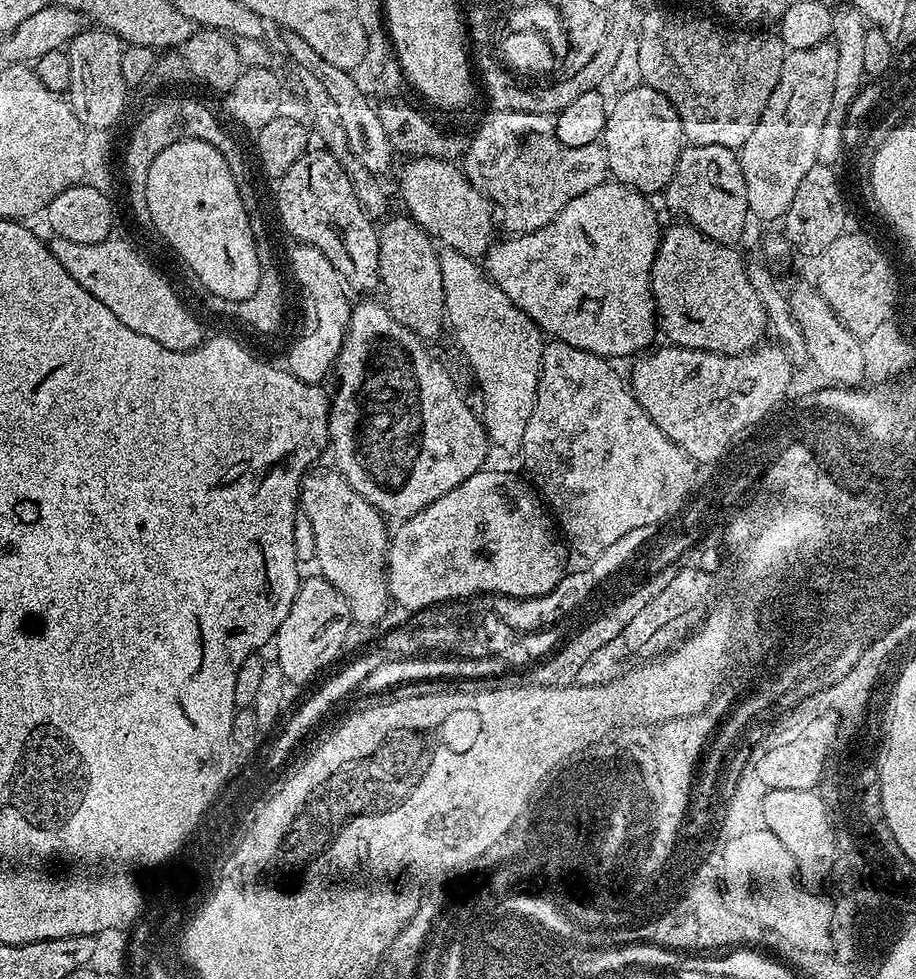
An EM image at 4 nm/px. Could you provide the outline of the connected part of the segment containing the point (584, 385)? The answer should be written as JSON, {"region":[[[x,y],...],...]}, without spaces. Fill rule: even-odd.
{"region":[[[549,339],[544,345],[537,401],[526,426],[522,449],[527,475],[554,516],[556,511],[559,531],[566,537],[571,551],[573,548],[587,558],[600,556],[612,541],[672,512],[693,480],[692,464],[685,460],[685,452],[658,430],[650,414],[642,410],[632,395],[625,377],[623,380],[608,364],[611,363],[603,356]]]}

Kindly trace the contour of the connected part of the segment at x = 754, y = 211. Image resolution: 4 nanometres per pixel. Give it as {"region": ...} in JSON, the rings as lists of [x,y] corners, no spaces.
{"region":[[[825,42],[814,46],[810,50],[789,51],[784,58],[782,74],[778,78],[778,86],[774,86],[774,94],[770,94],[770,102],[766,102],[766,110],[762,110],[762,118],[758,118],[758,126],[750,138],[740,149],[740,165],[742,166],[742,178],[746,178],[746,202],[748,203],[749,213],[760,220],[783,221],[786,210],[790,210],[790,201],[794,198],[794,193],[798,191],[798,186],[802,183],[802,177],[818,163],[818,138],[822,138],[822,126],[826,126],[826,114],[830,114],[830,102],[834,98],[834,70],[838,70],[838,54],[836,53],[835,43]]]}

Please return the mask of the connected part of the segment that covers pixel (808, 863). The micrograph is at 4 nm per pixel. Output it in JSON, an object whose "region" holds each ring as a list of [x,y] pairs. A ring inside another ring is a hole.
{"region":[[[769,790],[765,794],[763,827],[774,833],[778,842],[790,850],[796,863],[796,875],[809,890],[820,890],[829,883],[828,867],[832,862],[832,848],[836,844],[832,814],[816,790]]]}

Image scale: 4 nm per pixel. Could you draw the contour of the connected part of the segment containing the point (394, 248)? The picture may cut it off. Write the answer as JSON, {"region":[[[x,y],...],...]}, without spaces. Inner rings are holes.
{"region":[[[407,214],[389,215],[379,225],[380,284],[389,314],[402,326],[425,342],[440,332],[445,323],[442,272],[439,269],[438,248],[431,236],[422,231]],[[388,220],[388,221],[387,221]],[[388,299],[388,300],[387,300]]]}

